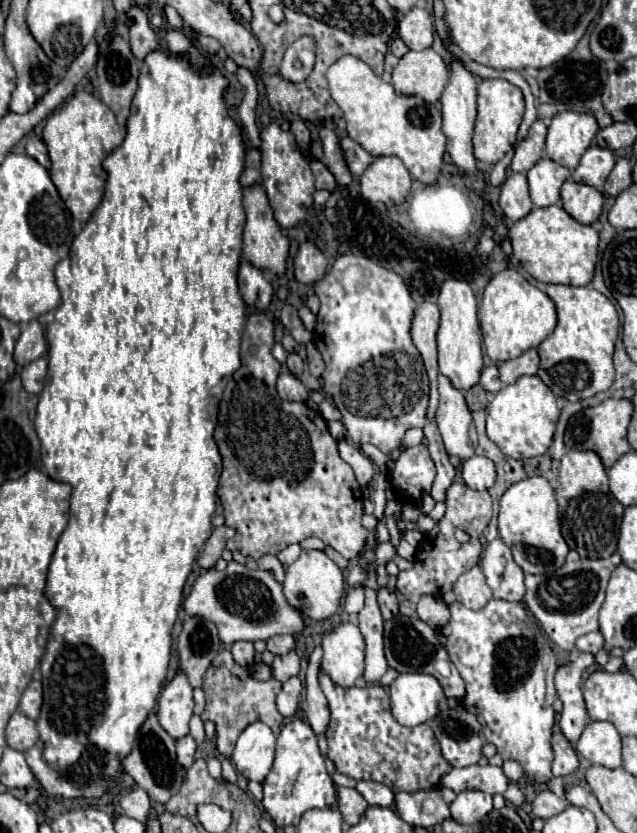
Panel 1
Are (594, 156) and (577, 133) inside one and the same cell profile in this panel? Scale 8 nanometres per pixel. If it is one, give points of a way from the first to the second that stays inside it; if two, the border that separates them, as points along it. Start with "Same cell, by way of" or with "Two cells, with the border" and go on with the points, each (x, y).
Two cells, with the border (571, 171), (575, 170), (578, 167), (581, 157), (585, 154), (585, 151), (587, 151), (587, 149), (592, 144), (594, 144)

